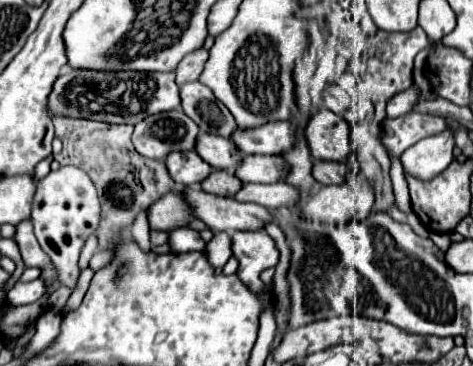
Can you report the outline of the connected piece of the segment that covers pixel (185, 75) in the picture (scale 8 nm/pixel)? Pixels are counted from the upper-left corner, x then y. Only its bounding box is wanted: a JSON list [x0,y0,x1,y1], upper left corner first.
[176,48,208,86]

